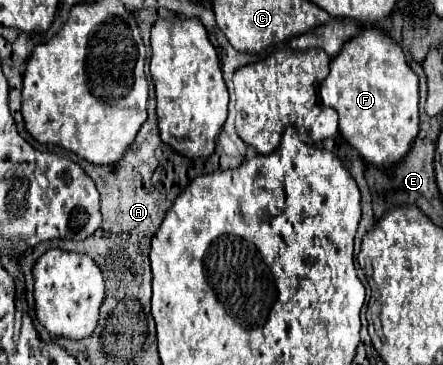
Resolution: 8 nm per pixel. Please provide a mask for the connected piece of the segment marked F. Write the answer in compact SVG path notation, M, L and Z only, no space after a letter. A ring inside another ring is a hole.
M365 28L361 30L341 52L331 60L331 72L323 80L319 88L323 104L331 106L339 114L339 132L341 136L367 160L375 166L389 166L401 160L409 148L413 138L419 130L419 116L417 116L417 74L409 68L403 50L379 28Z

